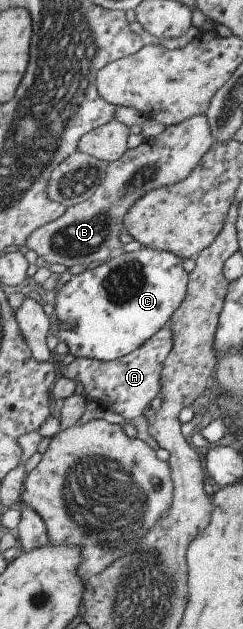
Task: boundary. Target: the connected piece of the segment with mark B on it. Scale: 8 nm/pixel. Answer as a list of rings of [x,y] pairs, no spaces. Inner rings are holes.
[[[198,113],[198,115],[192,115],[181,123],[166,126],[164,131],[156,137],[144,139],[138,147],[126,149],[126,152],[117,161],[108,162],[104,176],[98,187],[94,189],[94,193],[86,201],[66,208],[62,216],[55,221],[50,221],[50,223],[46,223],[30,233],[25,242],[26,248],[33,251],[38,256],[39,262],[46,266],[60,264],[65,268],[74,267],[74,265],[87,269],[95,268],[96,263],[102,263],[104,259],[110,257],[112,251],[123,247],[118,237],[123,230],[122,217],[124,217],[124,213],[139,198],[142,198],[144,194],[148,194],[151,190],[175,185],[183,181],[196,167],[198,161],[208,151],[212,143],[212,131],[210,131],[210,123],[206,113]]]

